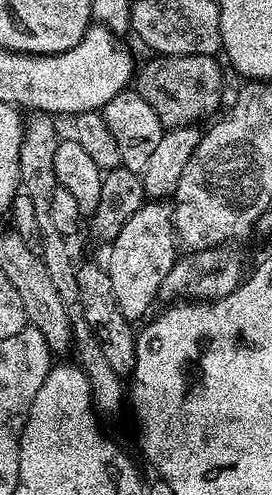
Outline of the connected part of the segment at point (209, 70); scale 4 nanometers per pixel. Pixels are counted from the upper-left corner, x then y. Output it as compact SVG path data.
M195 54L194 56L152 56L144 67L139 67L134 78L134 89L140 93L142 100L154 108L155 115L165 128L173 126L196 126L203 118L211 119L220 106L220 97L224 94L224 74L220 71L217 59L211 54Z

